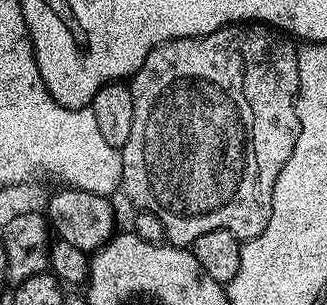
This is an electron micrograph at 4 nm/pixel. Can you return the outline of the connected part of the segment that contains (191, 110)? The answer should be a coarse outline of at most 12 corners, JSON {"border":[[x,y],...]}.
{"border":[[262,23],[156,47],[122,191],[171,246],[258,237],[300,132]]}

